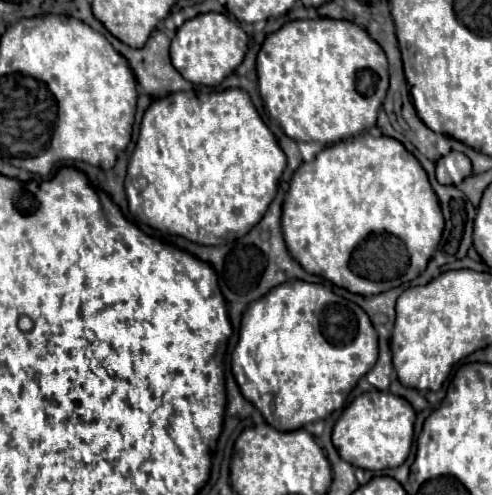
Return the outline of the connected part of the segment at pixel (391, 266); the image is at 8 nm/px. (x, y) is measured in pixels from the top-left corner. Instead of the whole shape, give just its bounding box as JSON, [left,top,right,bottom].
[281,134,445,296]

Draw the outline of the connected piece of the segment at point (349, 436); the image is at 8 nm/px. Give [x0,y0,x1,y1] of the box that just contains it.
[333,390,415,470]

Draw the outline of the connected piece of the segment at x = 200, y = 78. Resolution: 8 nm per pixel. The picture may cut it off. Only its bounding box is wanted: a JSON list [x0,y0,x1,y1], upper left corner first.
[171,12,249,86]

